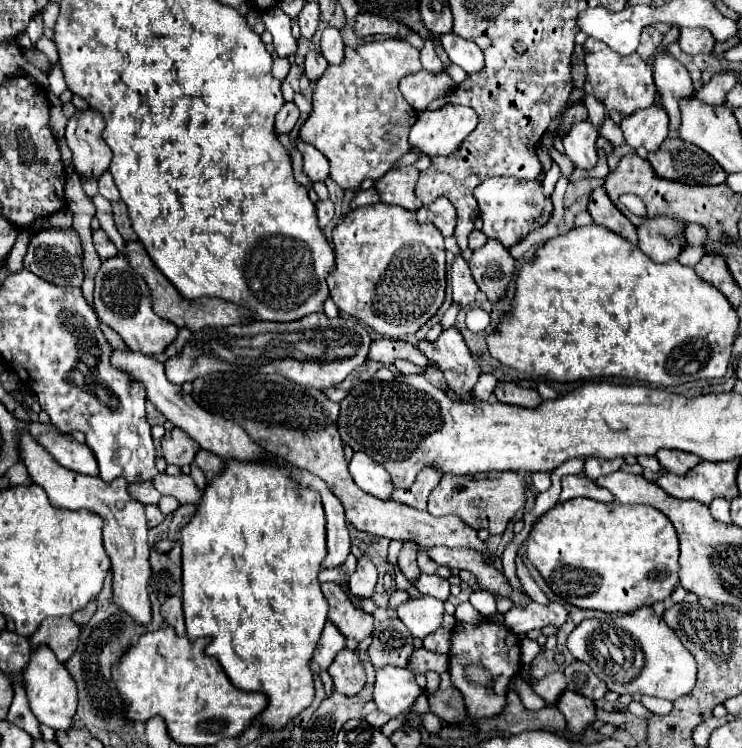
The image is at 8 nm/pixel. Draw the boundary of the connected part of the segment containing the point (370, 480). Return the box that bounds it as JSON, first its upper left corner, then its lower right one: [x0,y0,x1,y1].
[348,453,394,499]

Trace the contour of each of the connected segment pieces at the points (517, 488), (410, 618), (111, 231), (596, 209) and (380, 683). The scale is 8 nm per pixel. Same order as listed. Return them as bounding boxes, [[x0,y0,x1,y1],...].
[[428,471,526,535],[398,595,444,639],[92,193,124,251],[588,187,638,245],[374,667,422,729]]

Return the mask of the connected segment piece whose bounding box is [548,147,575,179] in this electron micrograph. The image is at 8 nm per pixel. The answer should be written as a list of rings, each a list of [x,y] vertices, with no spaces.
[[[548,147],[548,152],[552,159],[559,165],[561,172],[567,179],[569,179],[570,175],[574,171],[575,167],[573,163],[568,159],[565,154],[560,153],[554,147]]]

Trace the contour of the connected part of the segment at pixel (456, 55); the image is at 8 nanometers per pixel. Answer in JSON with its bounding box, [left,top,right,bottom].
[440,33,484,73]

